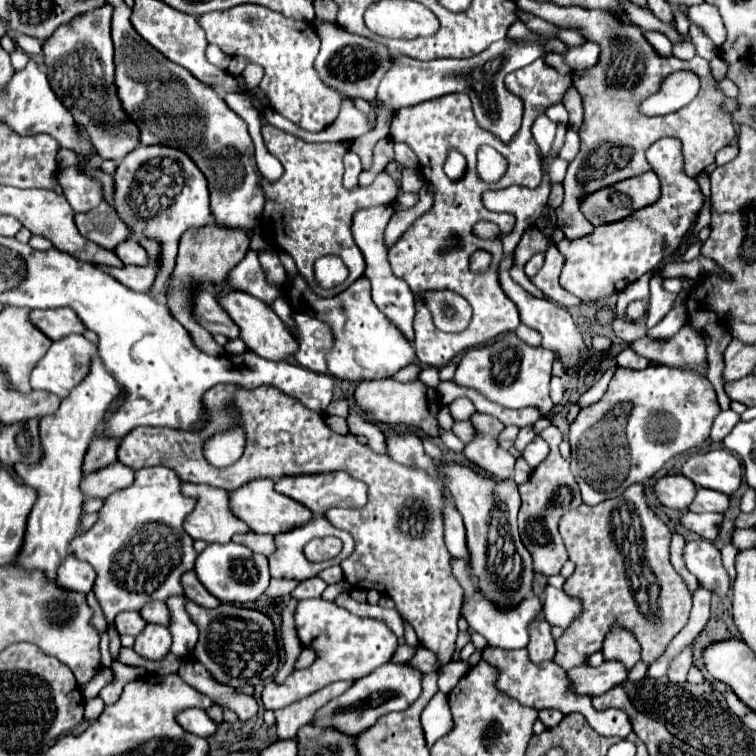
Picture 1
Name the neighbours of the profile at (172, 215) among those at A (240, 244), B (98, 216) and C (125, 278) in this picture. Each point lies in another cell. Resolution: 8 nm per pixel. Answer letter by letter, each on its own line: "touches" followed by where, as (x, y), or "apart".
A: touches (178, 249)
B: touches (121, 219)
C: touches (154, 278)

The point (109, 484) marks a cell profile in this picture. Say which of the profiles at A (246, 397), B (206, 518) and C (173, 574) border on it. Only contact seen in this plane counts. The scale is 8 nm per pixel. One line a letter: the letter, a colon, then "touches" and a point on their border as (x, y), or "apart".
A: touches (126, 465)
B: apart
C: touches (122, 487)

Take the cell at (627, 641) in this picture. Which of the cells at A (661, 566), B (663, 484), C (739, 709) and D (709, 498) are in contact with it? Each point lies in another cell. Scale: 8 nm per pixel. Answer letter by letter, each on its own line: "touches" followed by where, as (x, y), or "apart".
A: touches (629, 631)
B: apart
C: apart
D: apart

